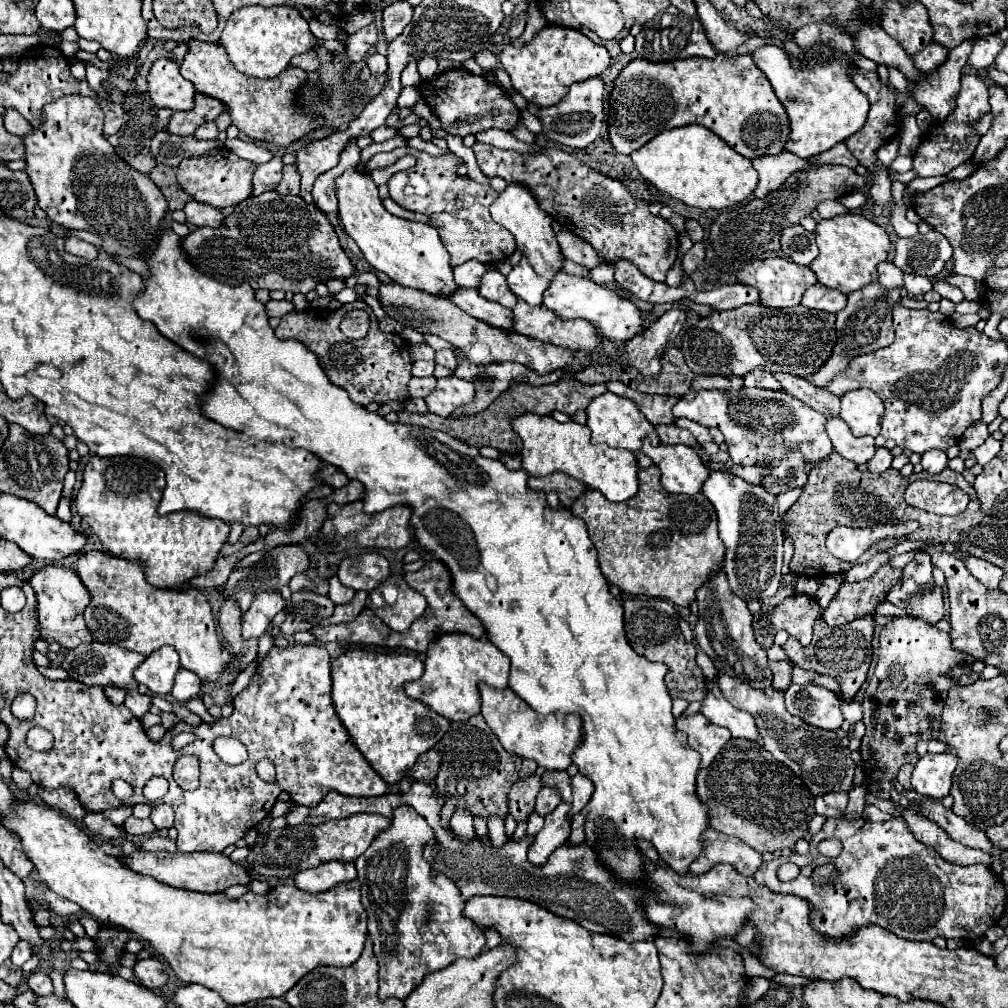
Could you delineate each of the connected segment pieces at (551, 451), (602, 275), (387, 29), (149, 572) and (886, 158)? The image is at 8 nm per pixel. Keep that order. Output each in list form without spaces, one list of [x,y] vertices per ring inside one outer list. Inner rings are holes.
[[[524,413],[514,419],[512,423],[514,433],[522,439],[522,467],[528,471],[528,475],[542,477],[550,475],[554,471],[562,471],[582,483],[586,483],[590,489],[598,489],[602,495],[608,497],[608,501],[626,501],[638,493],[638,463],[632,451],[614,449],[608,445],[594,445],[590,443],[590,431],[586,425],[580,425],[576,421],[558,423],[550,415],[540,417],[534,413]]]
[[[612,267],[592,269],[592,271],[590,271],[590,279],[592,279],[592,281],[596,281],[596,283],[600,283],[600,285],[604,285],[604,283],[606,283],[606,287],[608,287],[608,289],[612,289],[614,285],[618,285],[618,283],[614,281],[614,269],[612,269]]]
[[[394,1],[384,9],[384,19],[382,19],[382,33],[386,35],[386,41],[394,41],[404,27],[412,19],[412,5],[408,1]]]
[[[94,455],[84,467],[76,511],[114,557],[142,563],[150,585],[172,589],[212,569],[222,545],[228,541],[230,525],[196,511],[158,515],[160,485],[164,485],[164,471],[146,459]]]
[[[896,141],[886,143],[886,145],[878,151],[878,159],[880,159],[884,165],[890,165],[896,155],[898,155],[898,143],[896,143]]]

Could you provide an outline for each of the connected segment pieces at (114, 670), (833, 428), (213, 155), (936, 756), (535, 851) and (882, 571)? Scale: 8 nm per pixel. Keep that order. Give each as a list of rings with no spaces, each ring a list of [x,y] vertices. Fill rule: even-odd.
[[[88,643],[88,645],[80,645],[72,651],[68,651],[60,663],[60,667],[68,673],[68,677],[72,681],[80,681],[80,683],[86,683],[86,685],[100,685],[100,687],[106,687],[106,685],[116,685],[116,687],[126,687],[128,689],[128,695],[126,695],[126,707],[138,717],[142,719],[152,701],[150,701],[150,695],[140,695],[138,693],[138,683],[134,681],[132,673],[134,669],[144,661],[146,657],[140,655],[140,653],[134,653],[134,651],[126,651],[126,649],[120,649],[120,647],[114,647],[114,645],[108,645],[108,643]]]
[[[840,417],[828,419],[826,433],[832,441],[834,451],[856,465],[868,463],[868,459],[872,459],[872,455],[876,451],[872,437],[854,437],[850,433],[850,427]]]
[[[224,147],[224,149],[212,149],[210,153],[196,157],[196,159],[184,159],[180,163],[180,167],[176,169],[176,175],[178,175],[180,187],[190,197],[194,197],[200,203],[208,203],[212,207],[224,209],[228,205],[238,205],[246,197],[250,197],[254,169],[256,169],[254,163],[240,159],[236,153],[232,153]]]
[[[928,753],[920,757],[912,771],[912,789],[920,795],[942,799],[950,793],[952,773],[956,769],[956,755],[952,753]]]
[[[562,801],[544,819],[546,819],[546,825],[536,835],[534,845],[530,847],[530,853],[528,853],[528,859],[532,865],[546,863],[548,857],[568,839],[568,835],[570,835],[570,803]],[[562,821],[564,821],[564,827],[562,827]]]
[[[890,563],[882,565],[872,577],[858,583],[842,583],[840,591],[822,613],[830,627],[852,623],[858,617],[874,613],[876,605],[886,599],[886,593],[898,583],[902,569],[894,569]]]

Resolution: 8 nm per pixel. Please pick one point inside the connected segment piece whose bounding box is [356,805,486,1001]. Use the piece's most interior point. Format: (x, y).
(415, 919)

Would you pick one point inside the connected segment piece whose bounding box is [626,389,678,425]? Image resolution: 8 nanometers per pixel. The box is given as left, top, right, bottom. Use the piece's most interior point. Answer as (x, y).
(658, 408)

